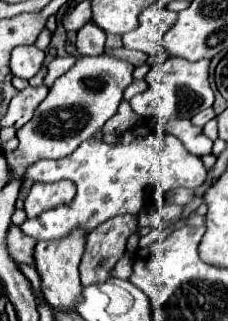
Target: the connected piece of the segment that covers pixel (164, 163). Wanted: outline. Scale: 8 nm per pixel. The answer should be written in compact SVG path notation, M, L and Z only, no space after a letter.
M143 123L127 129L117 143L87 139L69 157L57 161L41 159L27 169L27 179L73 181L77 187L77 197L69 205L61 205L53 211L41 213L41 217L25 219L21 223L21 231L37 241L65 237L75 227L91 231L111 217L127 213L137 215L143 209L143 205L135 205L135 201L145 201L145 195L153 193L157 187L165 193L177 187L195 189L201 185L195 181L205 181L205 175L207 169L203 167L201 159L197 155L191 155L177 137L165 133L161 127L153 123Z

